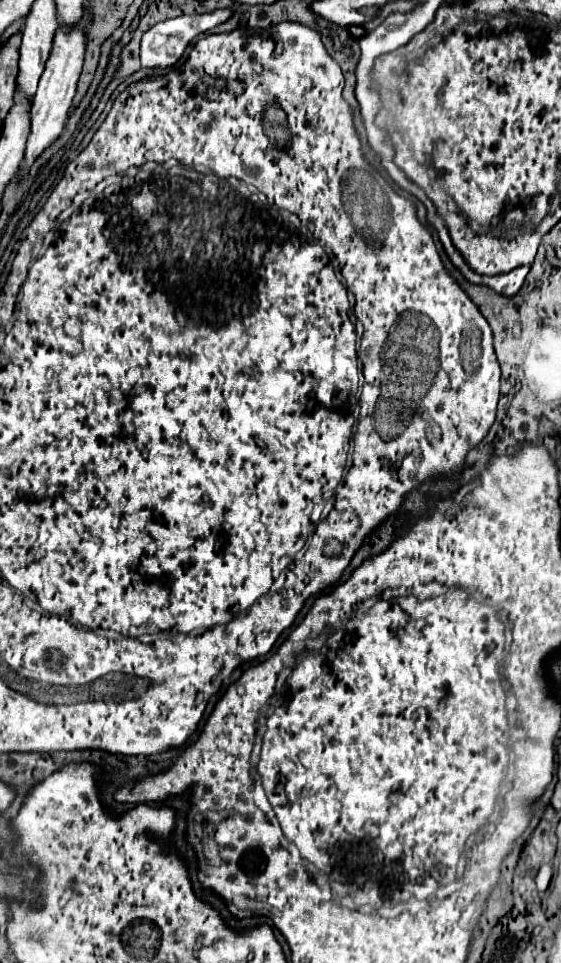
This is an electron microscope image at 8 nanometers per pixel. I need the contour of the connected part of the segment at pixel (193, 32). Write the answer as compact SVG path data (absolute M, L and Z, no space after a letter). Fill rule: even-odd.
M225 8L225 10L215 10L215 12L207 12L207 14L195 14L195 16L179 16L179 18L173 18L173 20L163 20L163 22L157 22L153 28L149 28L145 34L143 34L143 40L141 40L141 68L171 68L179 58L181 58L181 54L185 52L185 48L187 48L187 44L195 38L195 36L199 36L199 34L203 34L203 32L207 32L207 30L211 30L211 28L215 28L215 26L219 26L219 24L223 24L225 20L229 20L233 16L233 8Z

